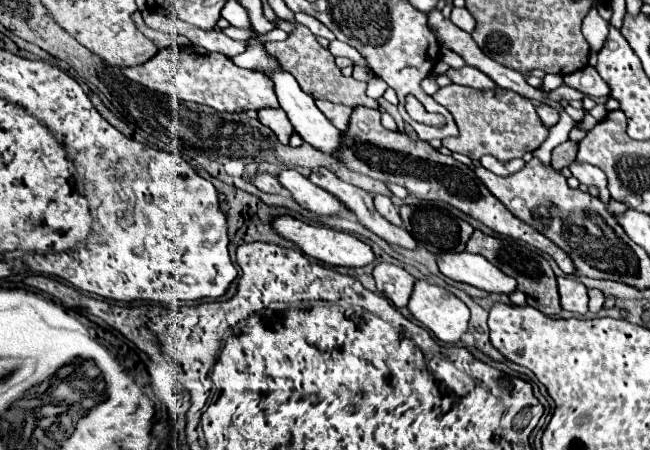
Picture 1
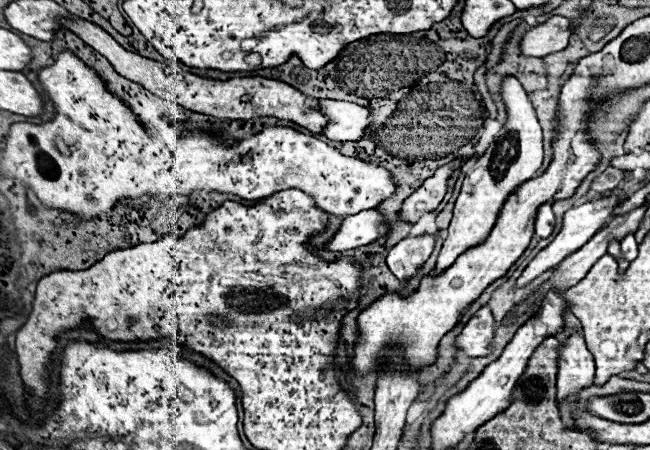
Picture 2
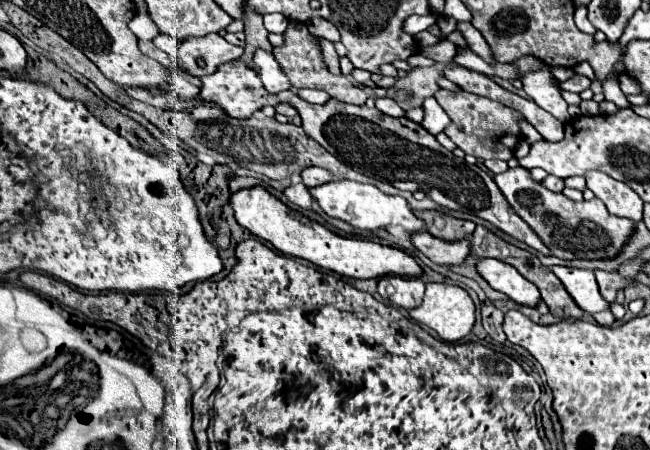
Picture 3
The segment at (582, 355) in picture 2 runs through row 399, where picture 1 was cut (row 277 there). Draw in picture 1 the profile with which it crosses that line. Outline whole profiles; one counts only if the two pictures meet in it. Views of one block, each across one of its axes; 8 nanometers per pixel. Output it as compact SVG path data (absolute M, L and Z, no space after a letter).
M560 276L558 290L564 310L574 314L588 314L588 288L580 280Z

